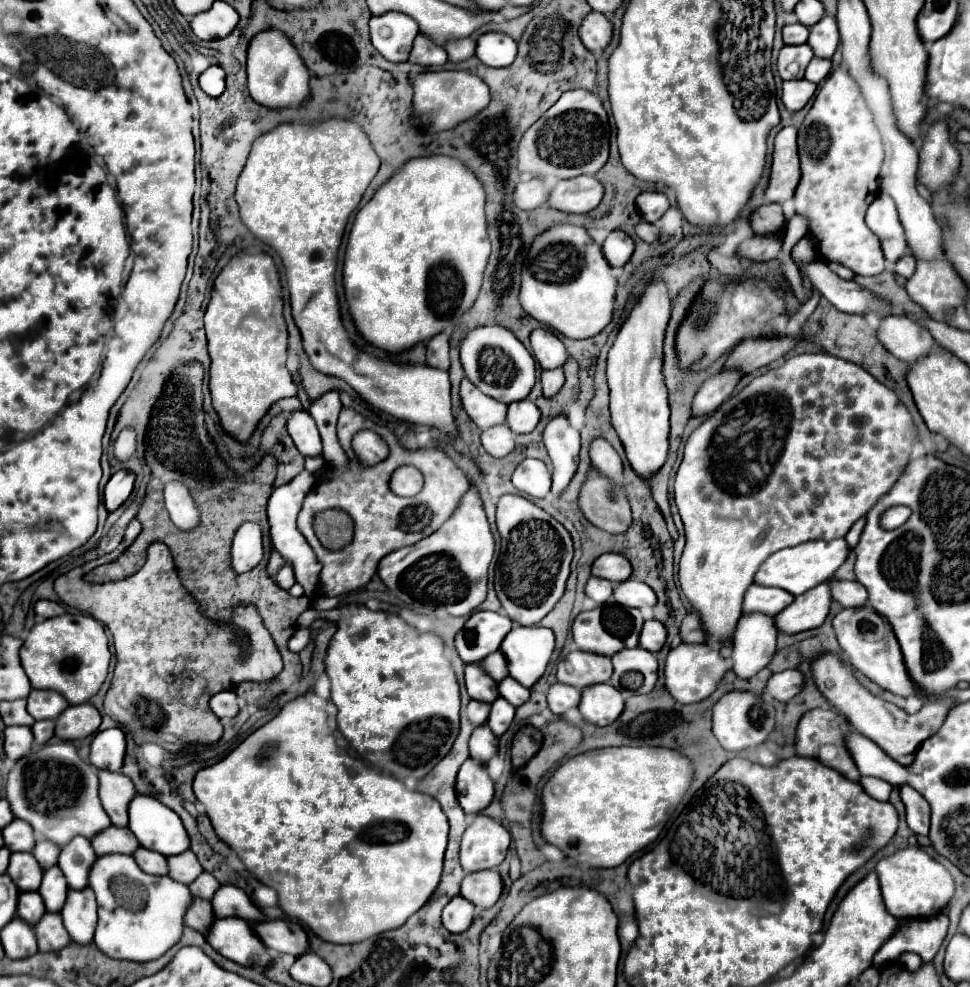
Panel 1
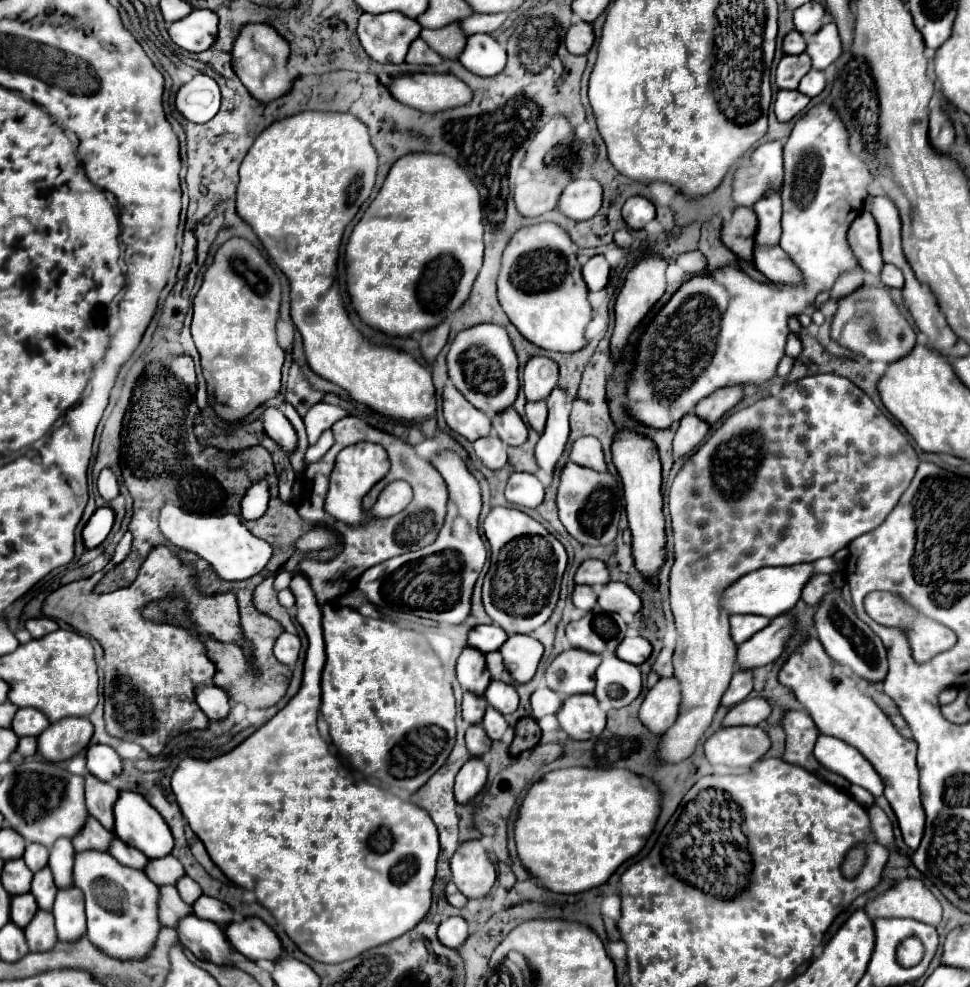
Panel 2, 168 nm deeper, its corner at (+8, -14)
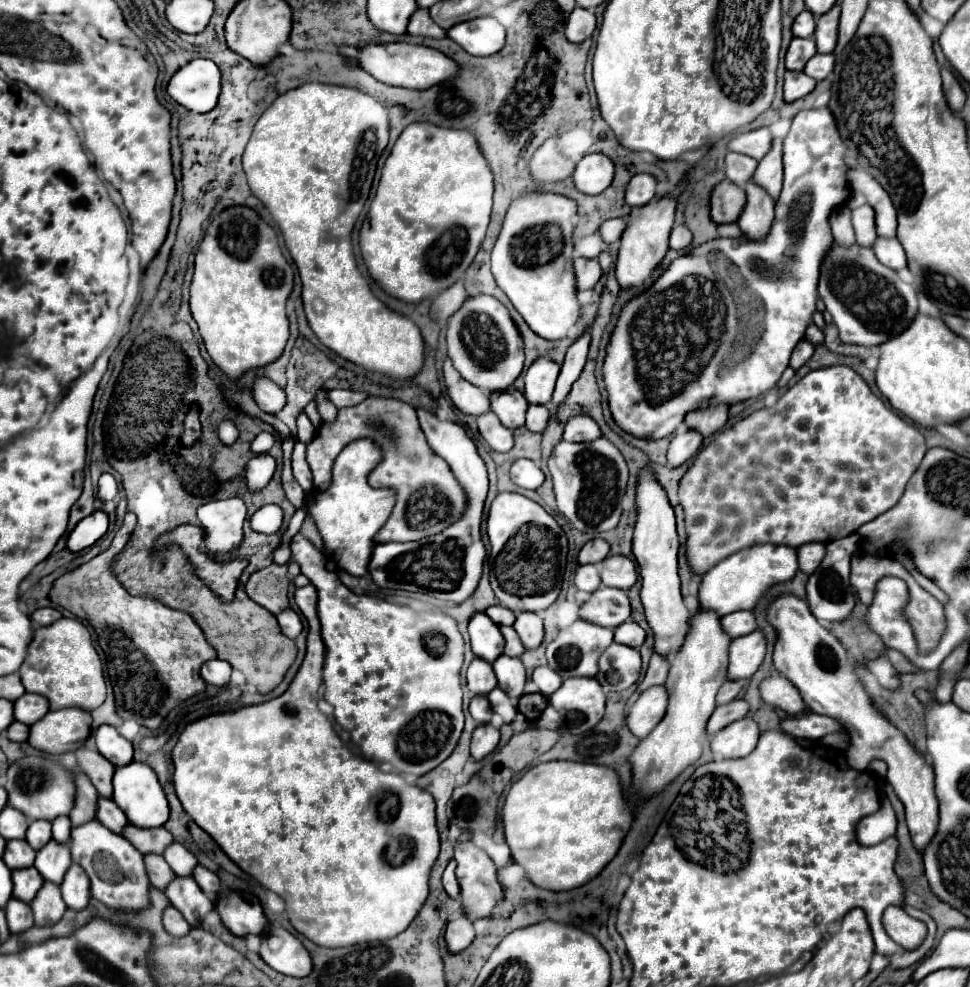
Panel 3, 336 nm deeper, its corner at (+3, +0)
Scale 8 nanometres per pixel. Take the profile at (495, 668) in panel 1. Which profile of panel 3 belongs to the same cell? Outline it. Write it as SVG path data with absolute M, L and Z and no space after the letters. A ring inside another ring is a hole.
M501 626L501 634L505 636L505 650L503 650L503 654L519 658L525 652L525 648L523 648L519 636L515 634L515 630L511 626Z

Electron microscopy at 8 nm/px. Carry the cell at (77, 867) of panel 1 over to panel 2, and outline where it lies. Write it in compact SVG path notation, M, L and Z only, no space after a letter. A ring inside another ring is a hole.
M58 838L50 850L48 866L54 874L54 882L58 888L72 884L72 862L74 862L74 848L70 838Z

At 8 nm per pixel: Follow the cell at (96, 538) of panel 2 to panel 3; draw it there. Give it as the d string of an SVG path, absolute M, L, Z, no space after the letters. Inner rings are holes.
M95 510L91 516L83 518L83 520L75 526L75 530L69 534L67 548L73 550L73 552L79 552L79 550L83 550L83 548L93 546L93 544L107 532L107 526L109 526L109 516L107 516L107 512Z

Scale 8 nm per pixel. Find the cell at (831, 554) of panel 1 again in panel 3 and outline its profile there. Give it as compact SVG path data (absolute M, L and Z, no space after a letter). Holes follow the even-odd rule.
M757 544L745 550L731 554L729 558L721 560L713 566L699 584L699 604L703 608L715 610L719 616L737 612L737 610L751 610L759 604L759 600L767 594L773 584L789 582L799 570L797 564L797 550L789 546L773 546L773 544Z

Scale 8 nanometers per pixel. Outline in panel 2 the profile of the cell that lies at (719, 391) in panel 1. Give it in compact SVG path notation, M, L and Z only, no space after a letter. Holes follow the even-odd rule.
M690 412L688 416L684 416L680 420L680 426L676 430L676 436L674 436L674 444L672 444L672 454L674 456L686 456L690 454L692 450L696 450L702 440L708 436L710 428L706 422L700 422L694 412Z

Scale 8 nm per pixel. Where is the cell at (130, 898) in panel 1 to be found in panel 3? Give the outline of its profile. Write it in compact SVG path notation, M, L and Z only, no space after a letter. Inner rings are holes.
M99 820L81 824L71 830L71 856L91 880L91 896L111 910L139 912L149 906L149 878L145 872L143 854L133 848L123 836L109 832Z

